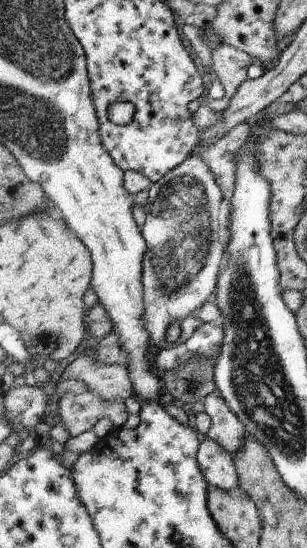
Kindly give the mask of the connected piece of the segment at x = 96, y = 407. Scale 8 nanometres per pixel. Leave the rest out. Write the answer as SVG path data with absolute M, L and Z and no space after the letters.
M86 390L81 394L67 393L60 399L59 419L71 437L90 435L101 418L110 418L115 430L123 428L128 413L124 399L102 401L96 394Z

